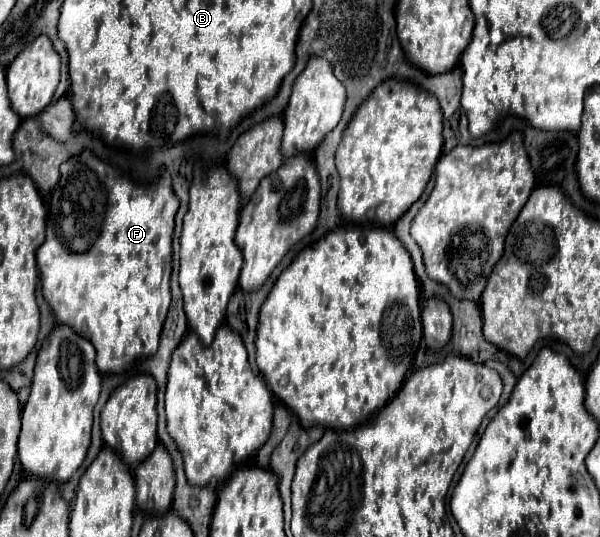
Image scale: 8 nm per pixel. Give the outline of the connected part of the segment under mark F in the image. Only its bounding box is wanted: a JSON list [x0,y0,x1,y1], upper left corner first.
[37,151,179,373]

